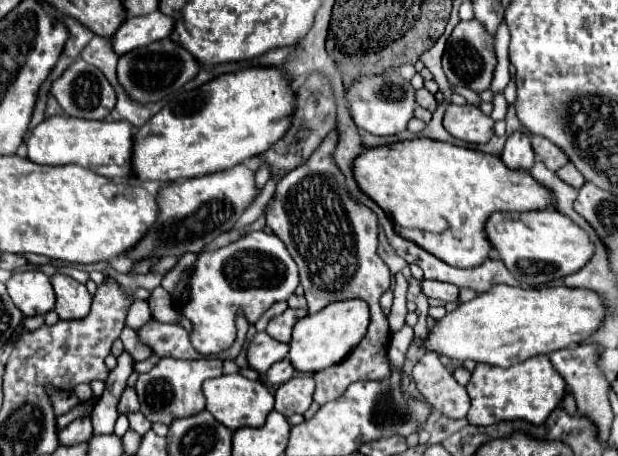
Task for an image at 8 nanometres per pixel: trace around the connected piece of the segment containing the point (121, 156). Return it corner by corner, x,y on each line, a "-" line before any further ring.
51,116
45,118
25,138
27,158
35,164
79,164
107,178
127,178
131,174
131,124
121,120
81,120
73,116

